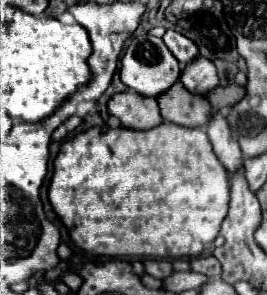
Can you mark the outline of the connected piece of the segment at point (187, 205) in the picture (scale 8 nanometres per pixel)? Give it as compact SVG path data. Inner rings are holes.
M169 123L147 131L89 127L61 143L49 183L49 201L69 227L73 243L91 255L179 259L197 257L207 243L215 241L229 207L229 181L205 129L183 129Z

